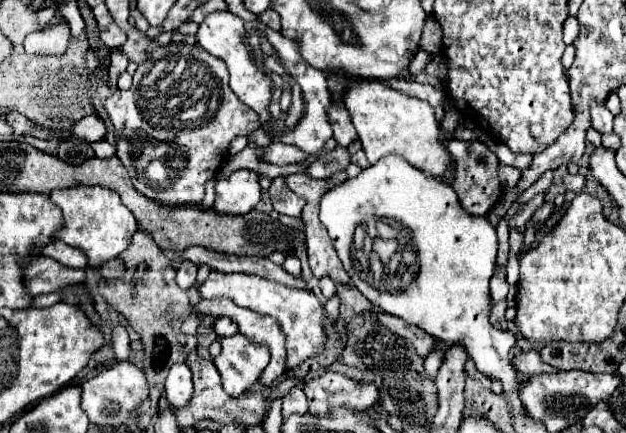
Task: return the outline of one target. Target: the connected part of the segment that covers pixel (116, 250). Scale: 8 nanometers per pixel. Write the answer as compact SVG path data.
M79 185L69 189L57 189L49 197L61 207L65 219L65 227L59 229L57 237L69 247L81 249L89 257L91 269L99 269L105 261L119 257L131 245L131 239L137 231L137 221L113 189L101 185Z

